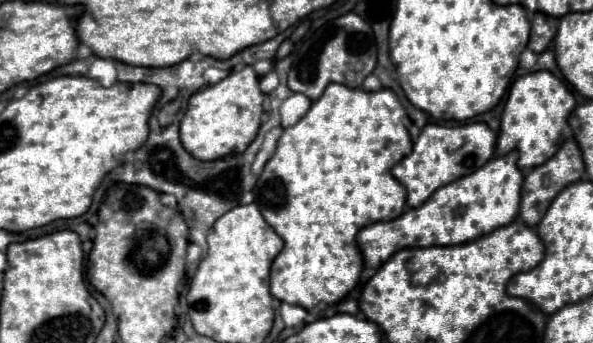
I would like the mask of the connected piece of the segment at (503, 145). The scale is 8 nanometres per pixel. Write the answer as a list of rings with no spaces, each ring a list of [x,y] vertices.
[[[537,70],[517,78],[509,90],[507,104],[503,110],[497,154],[519,150],[517,166],[521,170],[541,166],[541,162],[547,162],[559,150],[559,146],[573,136],[573,130],[567,122],[573,108],[575,108],[573,92],[567,88],[563,80],[559,80],[549,70]]]

